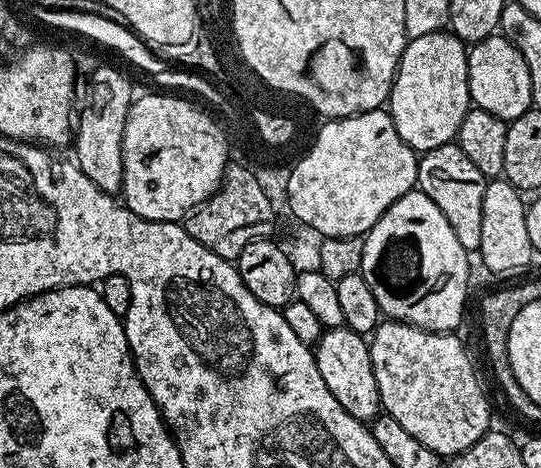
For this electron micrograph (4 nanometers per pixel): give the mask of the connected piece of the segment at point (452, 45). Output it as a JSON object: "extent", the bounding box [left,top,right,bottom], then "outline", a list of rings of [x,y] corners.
{"extent":[387,30,471,153],"outline":[[[452,30],[426,33],[406,42],[397,65],[397,77],[389,90],[387,110],[408,147],[424,153],[456,140],[459,125],[471,106],[468,64],[466,44]]]}

